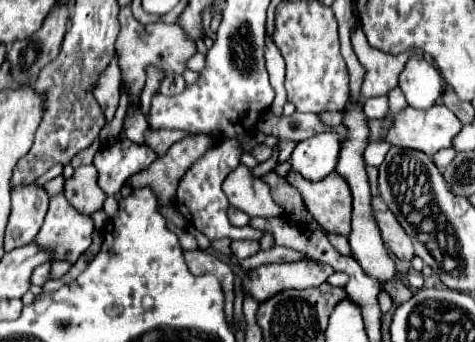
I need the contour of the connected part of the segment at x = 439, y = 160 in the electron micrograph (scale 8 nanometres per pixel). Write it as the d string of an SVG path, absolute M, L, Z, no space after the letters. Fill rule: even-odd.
M446 148L446 150L440 150L440 152L434 156L434 162L436 162L438 168L446 168L454 158L456 158L456 150L454 150L454 148Z

